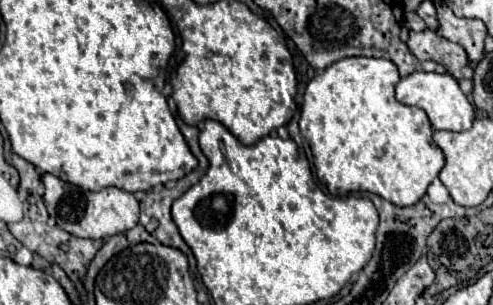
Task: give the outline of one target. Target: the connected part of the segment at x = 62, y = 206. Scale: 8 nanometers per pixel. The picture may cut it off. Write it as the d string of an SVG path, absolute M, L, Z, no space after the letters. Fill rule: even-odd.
M43 174L45 206L55 224L79 238L109 238L131 230L139 222L139 202L133 194L119 188L103 188L99 192L85 192L53 174Z

